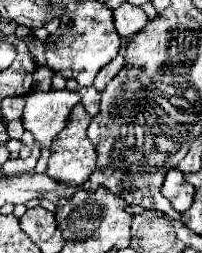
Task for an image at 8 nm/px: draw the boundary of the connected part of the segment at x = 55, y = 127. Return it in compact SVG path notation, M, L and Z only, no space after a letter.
M31 91L25 95L23 127L33 133L41 147L51 147L53 139L63 131L71 109L79 103L79 95L63 91Z

